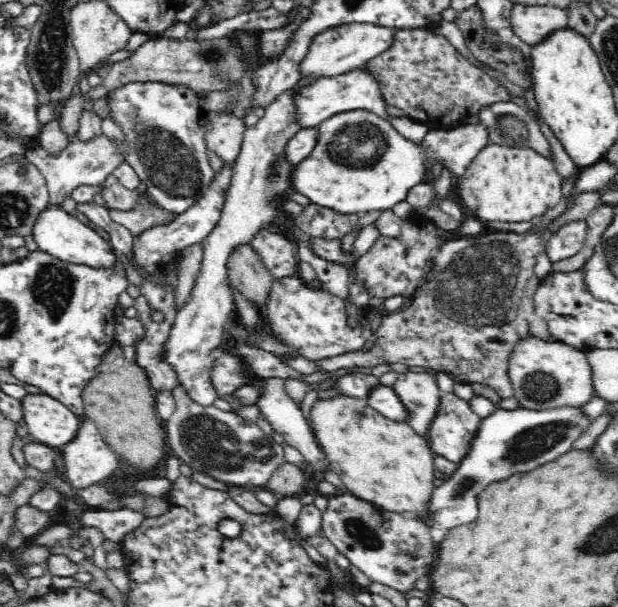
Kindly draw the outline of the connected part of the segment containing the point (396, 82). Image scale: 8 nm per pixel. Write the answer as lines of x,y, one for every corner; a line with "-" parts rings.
432,27
397,29
395,42
386,52
369,61
367,66
377,75
385,104
403,110
407,117
420,121
430,130
435,128
450,130
467,123
476,123
479,121
477,113
481,107
492,102
510,101
510,96
503,87
479,67
471,64
465,56
459,54
455,46
443,34
436,34

